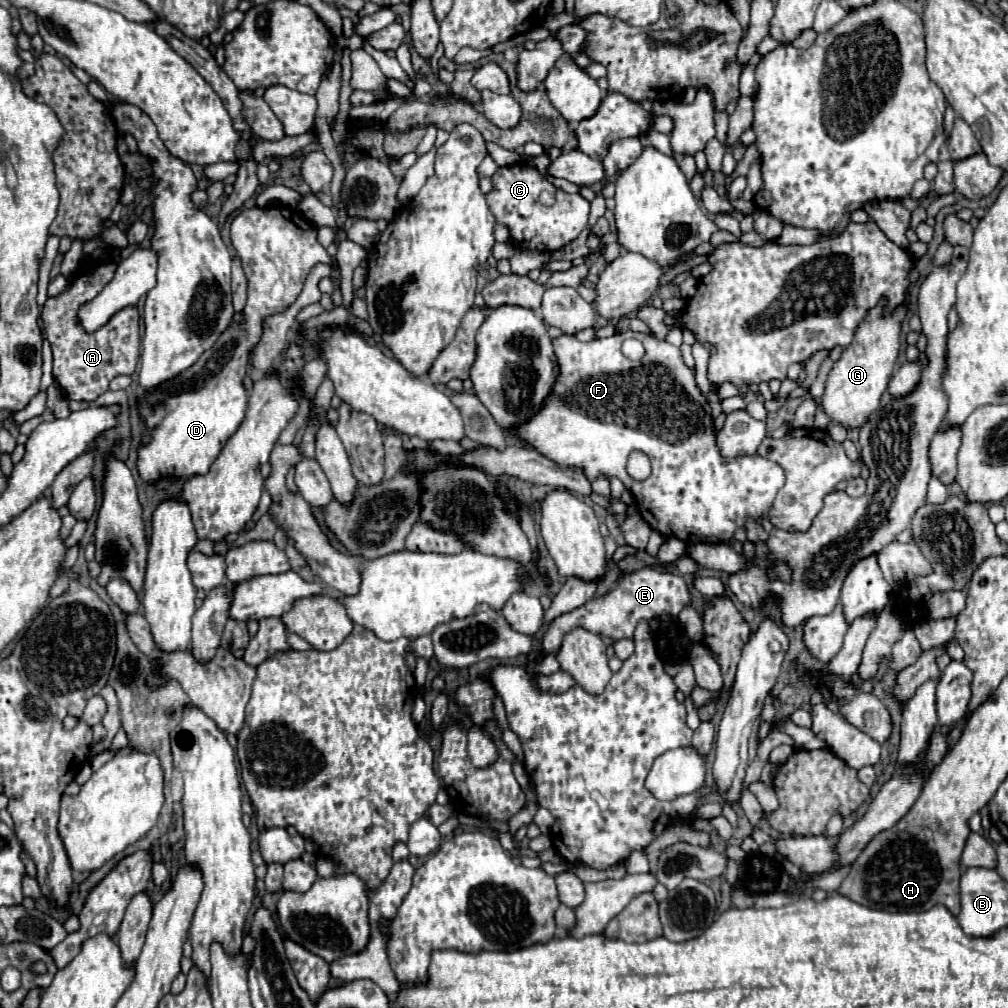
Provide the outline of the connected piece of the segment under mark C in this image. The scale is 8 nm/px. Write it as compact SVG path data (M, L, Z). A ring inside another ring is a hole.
M516 163L498 167L492 175L492 191L486 193L488 207L496 223L504 223L512 235L512 243L518 249L534 249L534 251L556 251L574 241L580 231L588 225L590 203L582 195L570 195L558 187L554 187L540 171L528 163ZM550 191L556 197L552 207L540 203L540 193Z

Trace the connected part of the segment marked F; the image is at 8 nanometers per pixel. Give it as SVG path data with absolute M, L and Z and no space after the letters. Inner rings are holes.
M616 333L608 339L594 339L582 343L576 337L562 335L552 341L558 361L558 377L552 387L552 393L544 399L544 405L534 413L520 429L506 433L512 439L530 445L544 457L556 461L558 465L580 469L588 481L602 477L618 477L626 489L636 497L638 511L642 519L664 537L678 537L684 543L728 543L738 527L744 527L748 517L760 521L768 513L778 489L784 485L784 471L780 465L752 455L722 459L714 433L712 433L712 415L706 397L698 391L694 381L694 371L688 369L682 361L678 347L668 341L654 339L644 333ZM634 337L642 341L646 353L640 361L628 361L620 345L624 339ZM632 449L644 451L652 461L652 475L646 481L632 481L626 473L626 459Z

